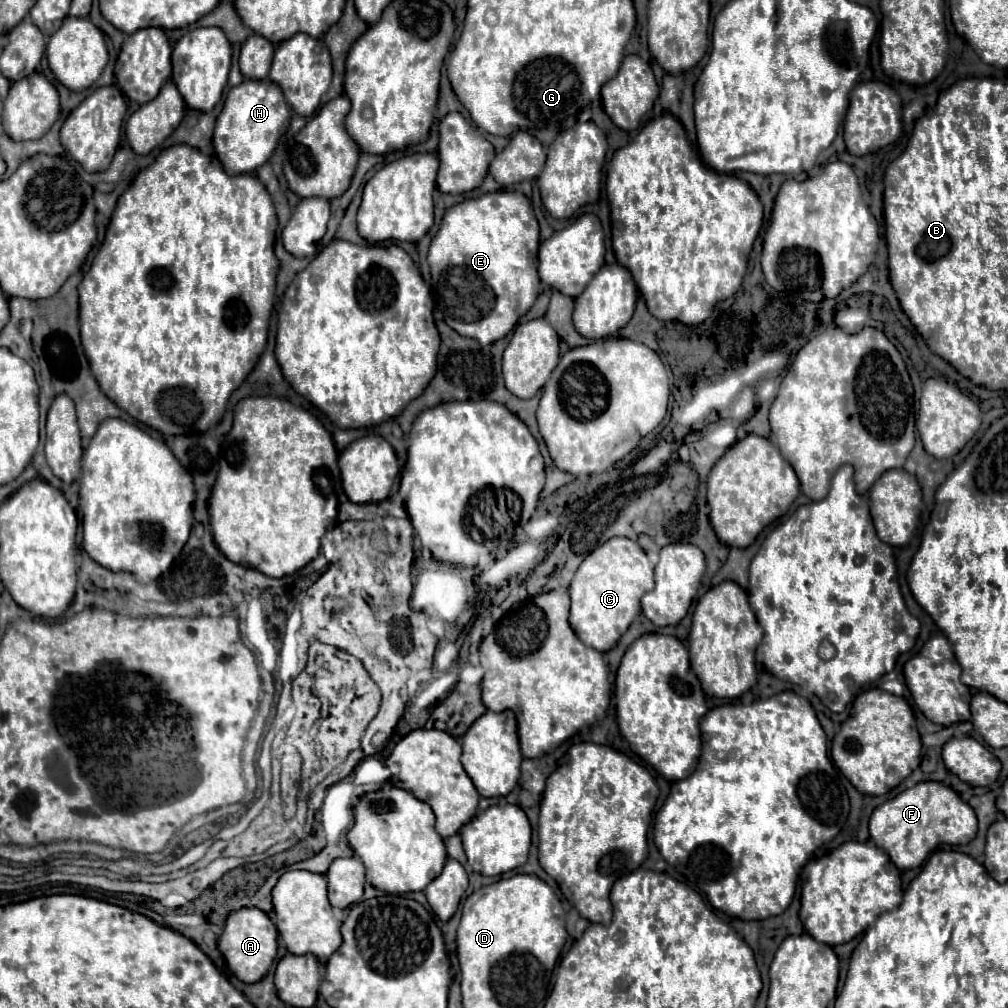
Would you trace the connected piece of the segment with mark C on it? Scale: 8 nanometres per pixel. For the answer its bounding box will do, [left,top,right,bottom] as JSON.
[570,538,654,652]

